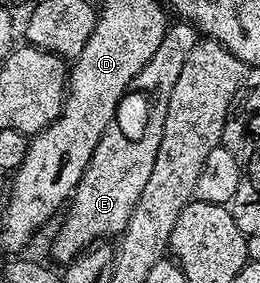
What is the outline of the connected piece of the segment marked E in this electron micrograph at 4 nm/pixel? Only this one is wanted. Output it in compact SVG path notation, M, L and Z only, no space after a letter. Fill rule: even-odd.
M170 23L163 34L163 42L159 42L155 54L151 54L151 62L147 62L147 66L143 66L143 70L139 70L139 74L133 79L132 87L146 92L153 99L149 117L145 120L145 129L138 140L132 140L123 129L110 126L103 138L99 138L99 146L95 146L68 201L67 211L64 213L65 221L53 236L53 256L58 260L58 265L67 266L98 241L108 241L108 236L120 237L125 231L131 218L131 210L135 210L135 202L139 202L139 194L143 194L143 186L147 186L147 178L151 178L155 154L159 154L159 142L163 126L167 122L167 102L171 90L175 90L175 81L179 78L191 50L195 50L198 39L199 33L194 24Z

